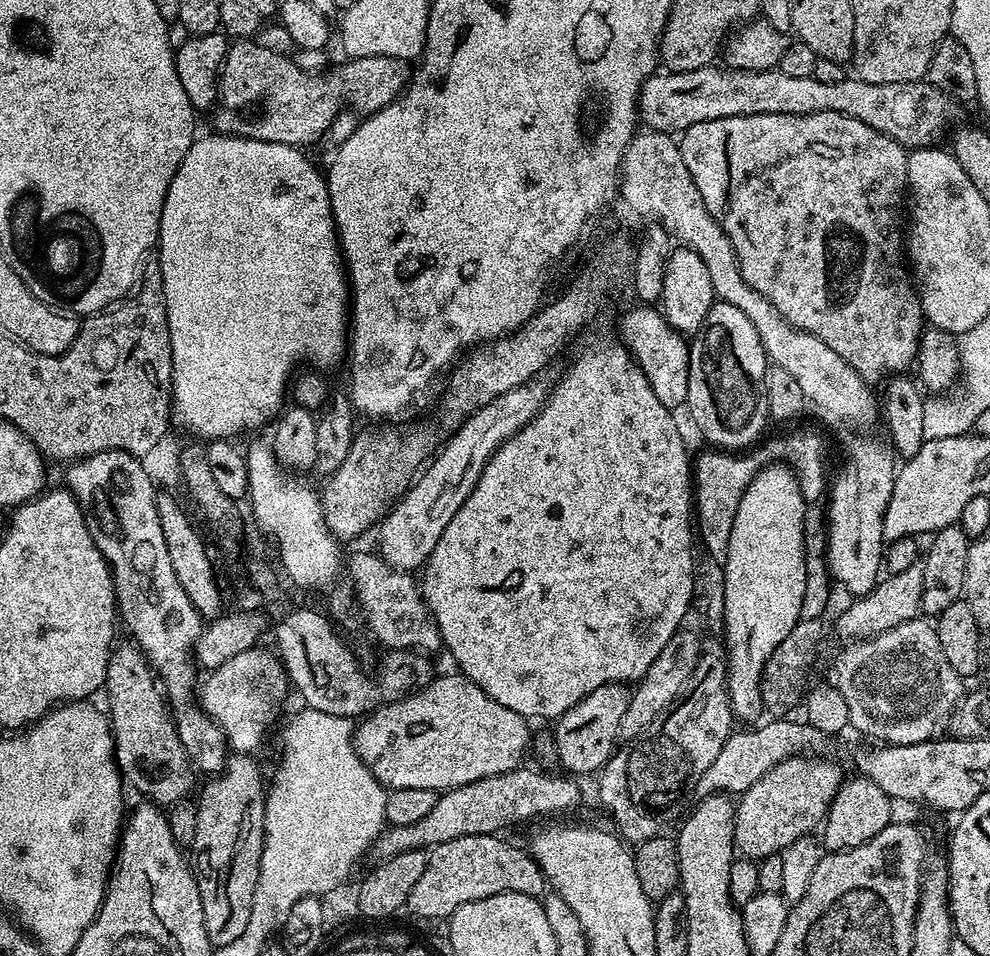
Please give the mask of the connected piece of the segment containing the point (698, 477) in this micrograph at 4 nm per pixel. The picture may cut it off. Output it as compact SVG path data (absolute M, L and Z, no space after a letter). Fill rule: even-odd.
M788 432L785 436L776 436L773 440L765 439L759 446L743 454L726 450L708 450L695 459L693 473L693 503L698 527L698 536L702 538L705 553L713 560L723 563L729 552L730 529L738 512L742 494L749 488L750 482L760 471L777 458L790 465L799 478L799 489L805 503L819 503L828 488L826 474L826 456L824 440L816 432ZM764 444L764 445L763 445ZM761 447L761 448L760 448ZM753 451L753 452L752 452Z

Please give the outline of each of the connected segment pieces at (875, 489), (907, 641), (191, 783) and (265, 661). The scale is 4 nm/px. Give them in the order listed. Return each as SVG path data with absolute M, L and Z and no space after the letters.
M856 434L856 437L848 444L848 449L844 452L844 461L840 464L840 473L836 477L834 475L830 480L830 498L832 494L832 501L826 504L826 519L827 519L827 565L829 577L838 585L845 584L846 587L852 591L853 597L865 596L869 590L876 587L878 577L882 572L882 561L886 551L886 541L884 538L884 515L886 514L886 506L890 502L890 494L894 490L894 482L896 481L896 473L898 471L897 461L894 459L894 452L891 447L883 439L875 440L874 437L868 436L872 434Z
M917 618L915 620L907 620L898 626L894 626L890 630L886 630L877 636L871 636L869 640L858 640L847 645L848 648L836 660L836 677L834 683L838 691L842 694L842 698L846 698L846 710L850 710L849 725L854 729L857 728L864 736L873 736L873 741L883 742L884 744L917 744L918 742L926 742L933 739L937 735L936 732L945 727L949 716L960 703L965 695L966 688L963 688L962 677L954 671L950 662L946 662L946 657L942 654L942 646L938 642L938 634L936 633L935 623L928 618Z
M127 643L113 647L104 679L108 692L106 711L112 721L112 741L116 744L116 766L121 777L144 795L141 797L158 806L187 801L192 787L193 792L197 787L192 761L182 746L182 738L178 738L176 722L152 665L135 643Z
M263 646L250 648L242 654L235 655L230 661L225 662L222 666L209 671L206 678L198 688L198 699L200 707L204 713L222 730L228 739L228 747L236 754L252 754L257 750L256 747L264 740L264 735L268 732L268 727L276 720L276 715L280 712L280 707L284 704L284 699L290 692L290 681L288 671L284 669L283 662L280 661L279 655L275 651L267 652Z

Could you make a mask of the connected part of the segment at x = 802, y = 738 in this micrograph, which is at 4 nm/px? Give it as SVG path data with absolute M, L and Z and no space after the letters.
M772 718L768 720L769 724L764 724L761 728L752 728L749 732L733 731L722 750L718 750L718 758L714 758L714 762L710 762L710 767L702 774L702 778L698 778L695 795L703 798L717 794L739 794L750 790L750 786L754 786L754 782L762 778L762 774L766 774L786 758L823 753L825 736L814 730L814 726L794 719Z

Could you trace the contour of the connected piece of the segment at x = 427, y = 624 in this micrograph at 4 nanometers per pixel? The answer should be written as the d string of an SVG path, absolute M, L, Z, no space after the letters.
M356 552L348 562L347 577L369 630L390 650L415 650L426 654L441 649L440 632L420 592L417 579L392 568L377 553Z

